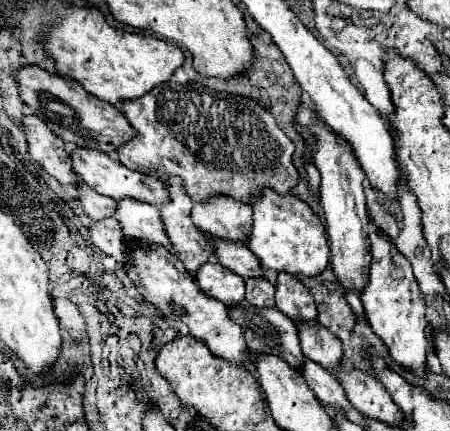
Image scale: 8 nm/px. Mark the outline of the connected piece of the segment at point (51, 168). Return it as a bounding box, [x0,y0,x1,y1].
[24,115,80,187]

